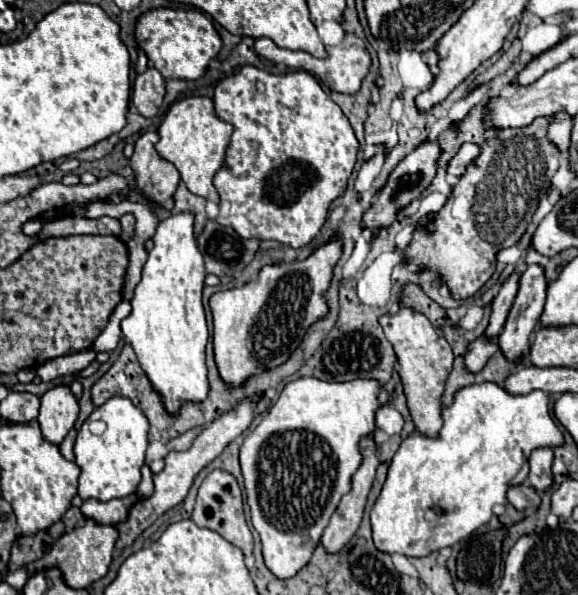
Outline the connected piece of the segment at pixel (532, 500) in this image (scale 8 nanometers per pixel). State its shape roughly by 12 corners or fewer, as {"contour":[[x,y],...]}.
{"contour":[[527,484],[511,488],[507,500],[519,512],[537,510],[539,494]]}

